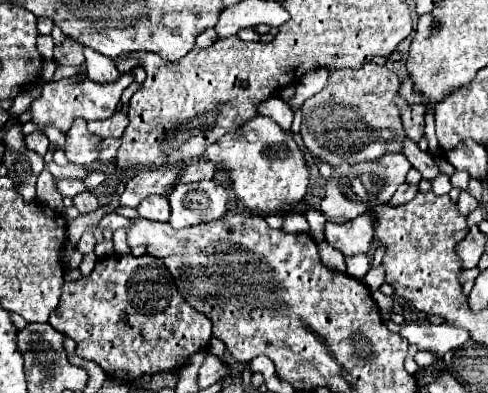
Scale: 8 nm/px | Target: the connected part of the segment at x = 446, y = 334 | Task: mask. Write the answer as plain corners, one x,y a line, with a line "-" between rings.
401,324
399,334
409,340
409,344
415,344
419,350
431,350
437,352
439,358
443,358
445,352
459,348
469,340
469,332
457,326
441,324
441,326
419,326
419,324

